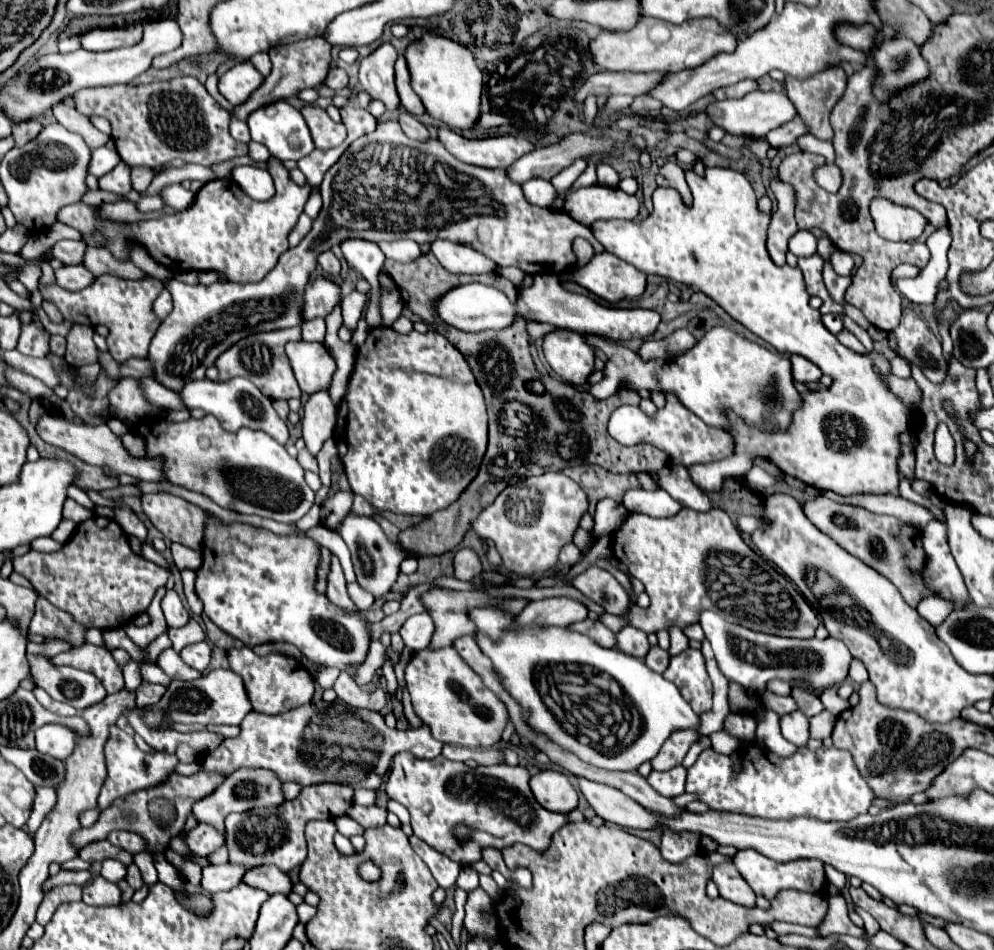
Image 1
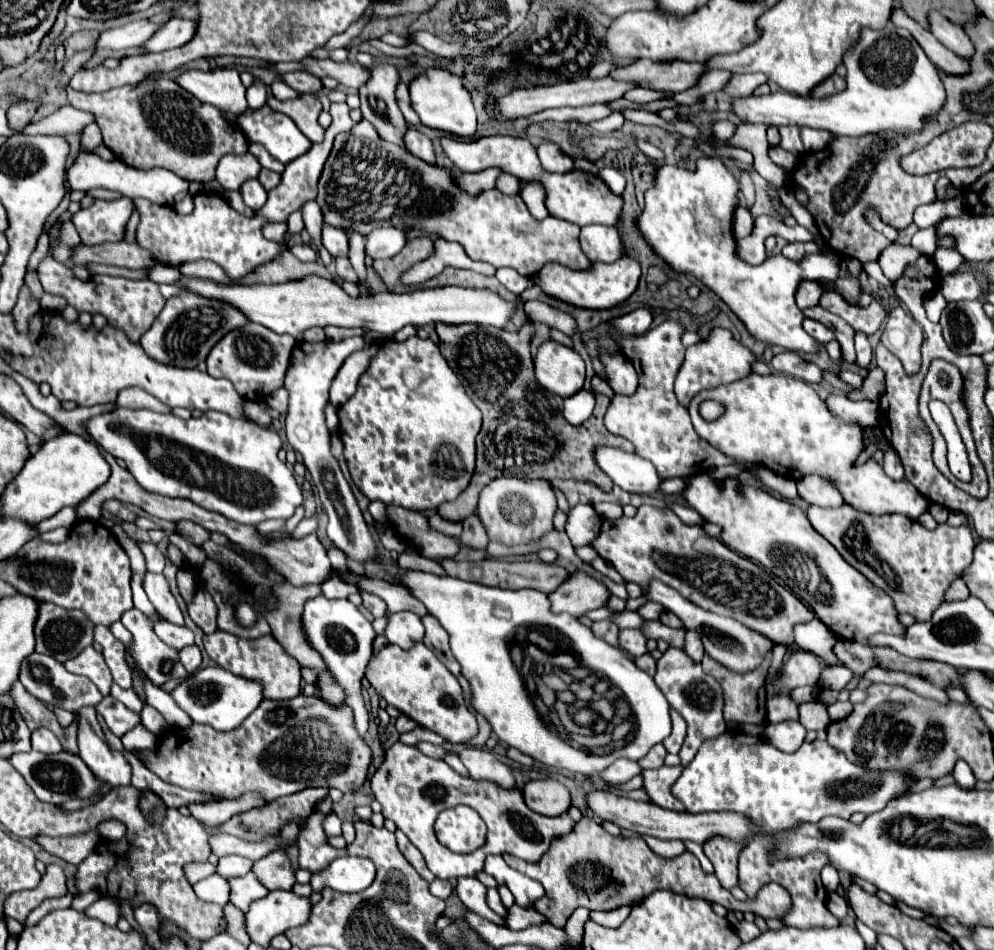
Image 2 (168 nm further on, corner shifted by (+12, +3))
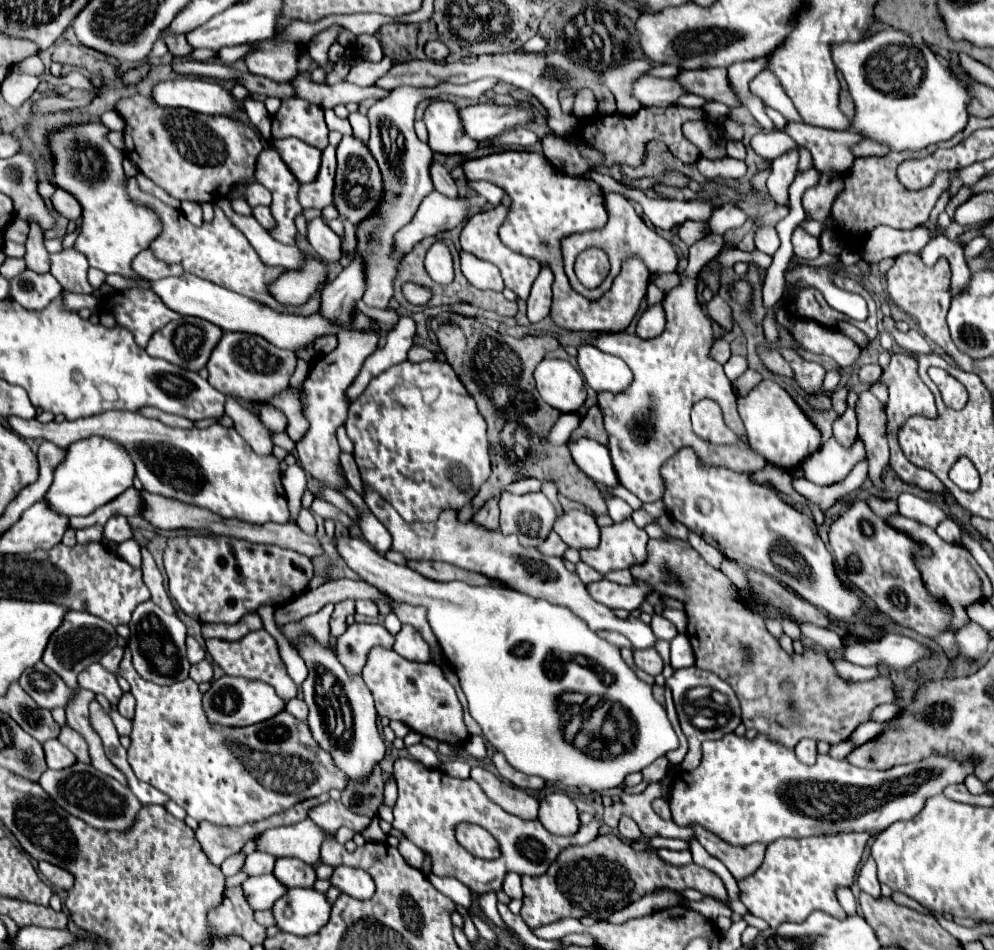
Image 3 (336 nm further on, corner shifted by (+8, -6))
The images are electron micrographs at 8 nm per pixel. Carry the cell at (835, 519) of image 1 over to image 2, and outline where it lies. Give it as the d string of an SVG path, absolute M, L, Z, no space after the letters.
M844 503L836 509L824 509L824 507L812 505L808 509L808 519L810 519L812 527L826 541L830 541L836 547L836 551L844 557L846 563L850 563L870 583L874 583L876 587L880 587L882 591L886 591L892 597L894 609L898 613L910 613L916 621L930 619L930 615L936 611L936 607L940 607L940 603L944 601L944 593L950 587L950 583L962 575L964 567L968 567L972 563L974 541L972 541L970 527L938 525L934 531L928 531L918 521L912 521L908 517L902 517L902 515L874 517L874 515L868 515L868 513L854 509L848 503Z

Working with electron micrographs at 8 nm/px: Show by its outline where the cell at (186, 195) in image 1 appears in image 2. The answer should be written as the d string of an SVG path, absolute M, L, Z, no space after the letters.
M80 153L78 159L74 161L74 165L68 169L68 187L72 191L88 191L88 189L94 189L94 187L102 187L102 189L118 191L118 193L122 193L122 195L126 195L130 199L144 197L144 199L148 199L152 203L172 205L176 193L188 191L188 181L184 181L178 175L172 175L170 171L164 171L160 167L156 167L152 171L136 171L134 167L128 167L120 159L104 161L98 155Z

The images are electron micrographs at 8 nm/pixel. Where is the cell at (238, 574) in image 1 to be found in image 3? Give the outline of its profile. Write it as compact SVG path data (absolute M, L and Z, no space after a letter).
M354 622L346 628L344 634L334 638L332 648L338 660L344 664L344 668L348 668L348 674L356 676L362 672L368 650L372 646L392 648L392 644L394 644L394 636L382 624Z

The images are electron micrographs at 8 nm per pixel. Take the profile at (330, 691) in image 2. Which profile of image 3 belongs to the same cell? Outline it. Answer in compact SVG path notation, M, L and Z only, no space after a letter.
M304 636L300 646L294 646L304 658L310 674L302 684L304 702L310 708L306 718L314 740L332 754L336 766L346 772L350 780L366 778L372 766L384 758L386 746L376 728L376 708L362 676L350 678L344 666L336 660L332 648L322 648L312 638Z

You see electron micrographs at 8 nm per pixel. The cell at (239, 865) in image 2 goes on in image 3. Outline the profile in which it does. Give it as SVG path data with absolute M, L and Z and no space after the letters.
M254 852L250 856L246 856L246 862L242 866L242 872L246 876L260 876L260 874L270 874L274 870L274 862L276 858L264 852Z

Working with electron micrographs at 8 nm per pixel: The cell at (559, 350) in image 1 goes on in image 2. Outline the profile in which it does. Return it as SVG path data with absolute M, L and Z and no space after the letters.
M546 341L538 347L534 373L540 373L536 375L536 381L544 389L560 397L572 397L584 385L584 361L574 349L556 341Z

